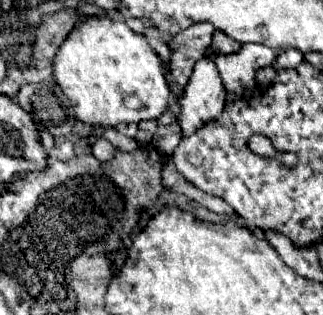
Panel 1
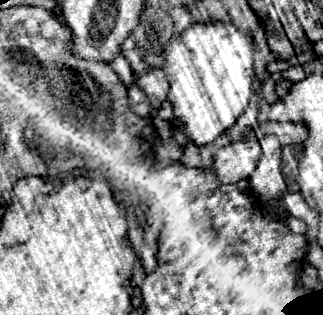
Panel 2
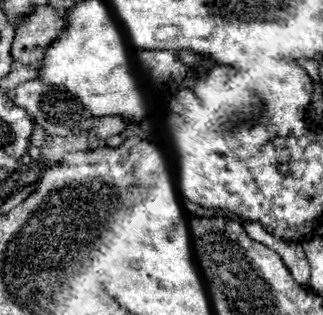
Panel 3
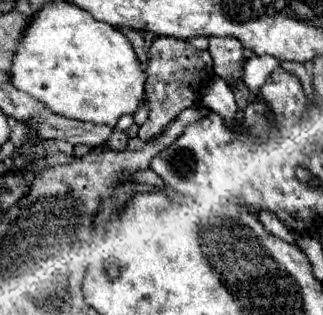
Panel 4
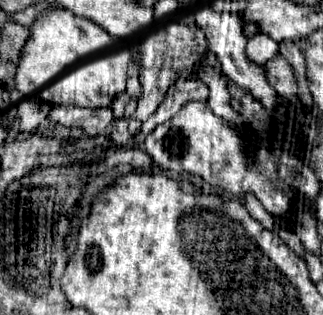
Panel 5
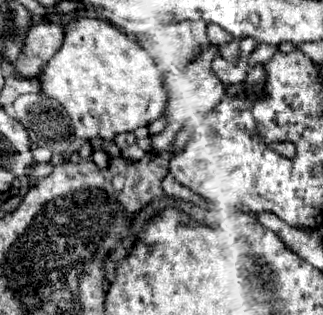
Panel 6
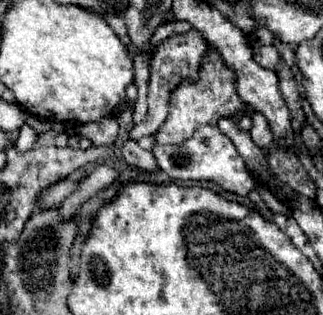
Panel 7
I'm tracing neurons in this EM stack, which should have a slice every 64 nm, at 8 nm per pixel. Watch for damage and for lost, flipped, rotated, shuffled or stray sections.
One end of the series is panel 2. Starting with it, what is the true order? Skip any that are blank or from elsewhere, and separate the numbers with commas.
2, 1, 6, 3, 4, 5, 7

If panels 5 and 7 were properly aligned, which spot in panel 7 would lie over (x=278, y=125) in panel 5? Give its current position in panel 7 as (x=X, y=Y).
(x=282, y=127)

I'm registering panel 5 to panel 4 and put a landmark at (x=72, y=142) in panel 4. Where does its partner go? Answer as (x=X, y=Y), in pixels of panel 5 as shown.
(x=71, y=128)

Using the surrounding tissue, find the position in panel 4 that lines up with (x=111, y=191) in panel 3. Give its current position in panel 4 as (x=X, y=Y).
(x=90, y=196)

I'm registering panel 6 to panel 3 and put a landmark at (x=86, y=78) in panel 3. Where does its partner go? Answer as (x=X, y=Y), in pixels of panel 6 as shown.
(x=69, y=93)

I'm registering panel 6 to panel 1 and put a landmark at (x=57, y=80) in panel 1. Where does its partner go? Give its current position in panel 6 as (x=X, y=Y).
(x=57, y=92)

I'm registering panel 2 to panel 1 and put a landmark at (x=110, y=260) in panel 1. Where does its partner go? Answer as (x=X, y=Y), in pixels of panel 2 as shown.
(x=55, y=159)

